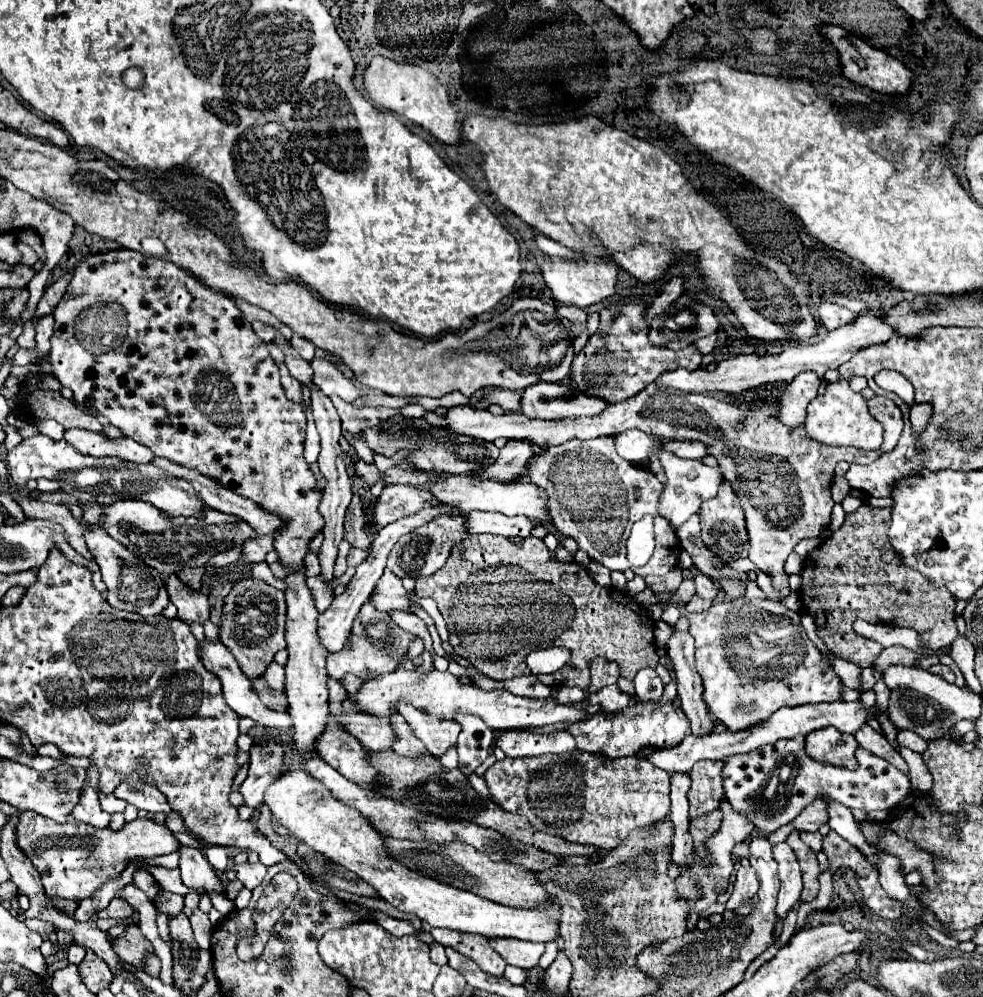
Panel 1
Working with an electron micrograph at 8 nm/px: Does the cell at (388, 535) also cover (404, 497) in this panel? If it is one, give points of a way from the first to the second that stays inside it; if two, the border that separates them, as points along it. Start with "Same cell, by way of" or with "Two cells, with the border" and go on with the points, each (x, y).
Two cells, with the border (376, 529), (385, 527), (394, 521), (398, 521), (398, 519), (415, 515), (429, 506), (440, 506), (443, 504)

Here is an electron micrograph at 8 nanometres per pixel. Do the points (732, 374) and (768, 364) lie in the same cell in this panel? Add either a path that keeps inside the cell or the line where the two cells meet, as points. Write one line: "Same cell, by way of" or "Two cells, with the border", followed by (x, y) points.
Same cell, by way of (750, 372)

